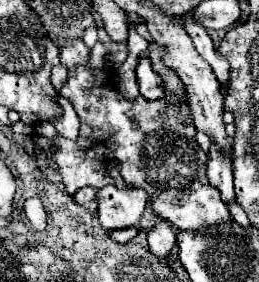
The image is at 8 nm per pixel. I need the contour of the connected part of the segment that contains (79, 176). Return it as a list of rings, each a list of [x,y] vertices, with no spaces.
[[[83,38],[73,44],[61,46],[61,64],[69,70],[67,84],[59,90],[75,106],[81,118],[81,128],[77,140],[67,140],[63,136],[43,138],[33,136],[35,148],[47,158],[49,168],[61,172],[65,190],[73,196],[85,186],[103,188],[115,184],[109,174],[111,161],[121,166],[119,174],[127,186],[145,188],[151,198],[153,214],[167,220],[179,230],[199,230],[215,226],[221,220],[233,220],[221,200],[221,194],[207,178],[207,154],[201,150],[195,138],[195,126],[187,104],[181,106],[181,114],[187,118],[181,122],[177,116],[167,116],[167,108],[175,104],[175,98],[147,100],[137,96],[137,100],[127,100],[113,84],[113,68],[105,64],[101,70],[91,70],[89,56],[91,48],[85,46]]]

